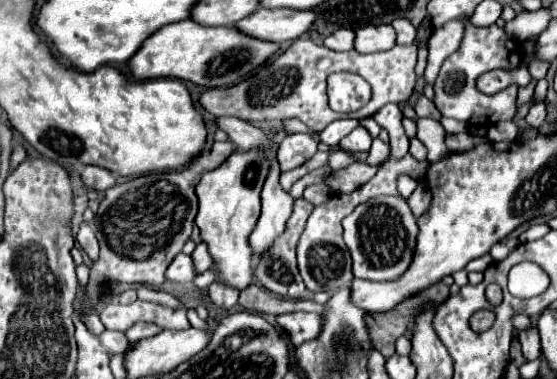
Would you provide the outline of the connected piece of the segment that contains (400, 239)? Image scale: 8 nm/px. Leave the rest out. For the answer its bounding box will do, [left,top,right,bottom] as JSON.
[343,197,417,281]

